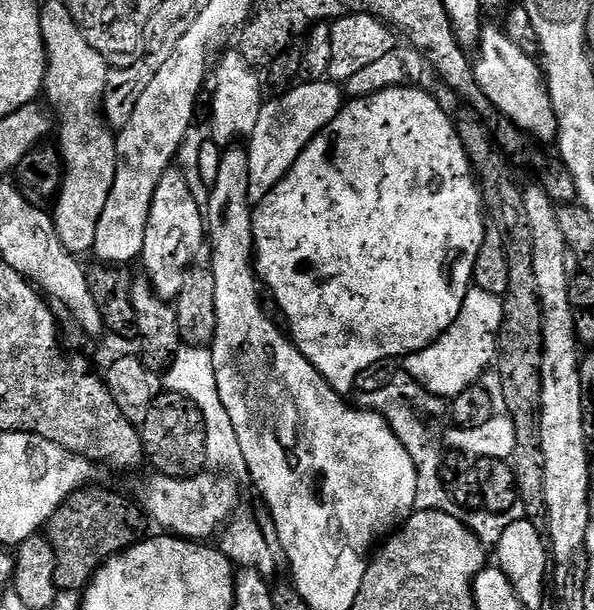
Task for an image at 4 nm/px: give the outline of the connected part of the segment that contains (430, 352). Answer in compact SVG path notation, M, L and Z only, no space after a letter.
M473 288L469 290L466 300L462 300L462 312L458 312L458 320L450 324L447 332L431 342L426 349L409 354L403 359L403 373L411 376L434 397L454 399L466 392L466 388L477 385L497 361L503 323L504 299Z

